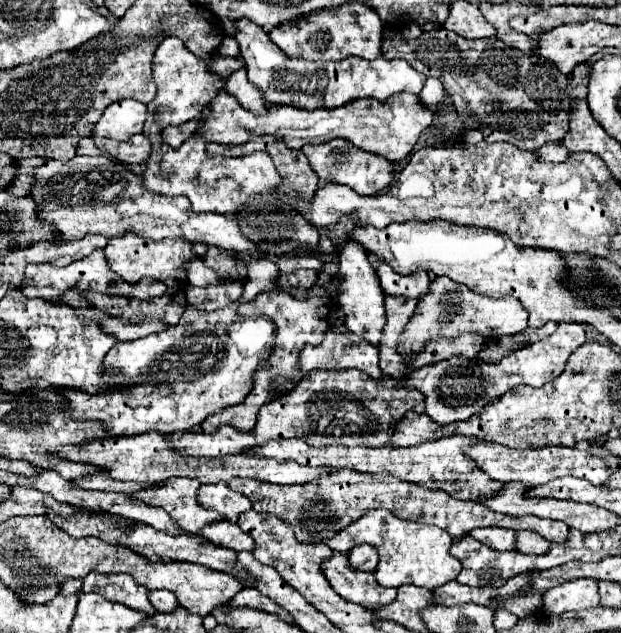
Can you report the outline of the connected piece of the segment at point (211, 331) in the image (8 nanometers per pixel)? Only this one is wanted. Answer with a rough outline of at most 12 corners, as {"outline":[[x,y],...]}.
{"outline":[[249,262],[241,300],[115,344],[103,394],[65,390],[111,436],[187,432],[239,404],[273,322],[239,304],[283,288]]}

